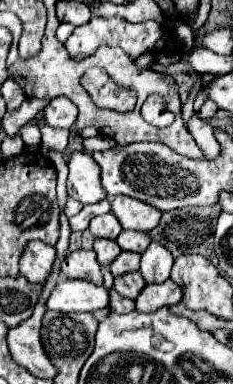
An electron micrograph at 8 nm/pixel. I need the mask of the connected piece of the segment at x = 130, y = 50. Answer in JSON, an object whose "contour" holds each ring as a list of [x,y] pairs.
{"contour":[[[93,17],[87,25],[75,27],[75,31],[71,33],[71,37],[65,41],[65,47],[69,51],[69,55],[73,59],[85,59],[91,53],[95,53],[95,49],[99,49],[101,45],[111,45],[111,47],[121,47],[123,51],[127,51],[127,55],[131,57],[131,61],[135,61],[135,57],[141,57],[143,53],[151,51],[155,47],[155,41],[161,39],[163,31],[157,23],[153,21],[145,21],[145,23],[129,23],[123,21],[121,17]]]}

